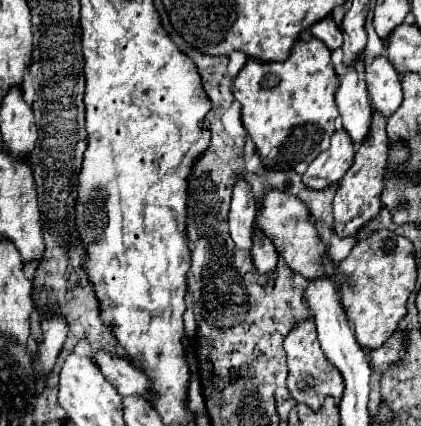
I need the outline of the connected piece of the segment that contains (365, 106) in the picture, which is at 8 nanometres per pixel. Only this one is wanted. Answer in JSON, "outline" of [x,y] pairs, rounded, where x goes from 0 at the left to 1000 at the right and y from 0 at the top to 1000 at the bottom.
{"outline":[[[846,141],[822,160],[822,178],[798,216],[798,244],[812,272],[812,296],[831,315],[841,338],[869,333],[884,286],[884,249],[869,216],[865,146]]]}

